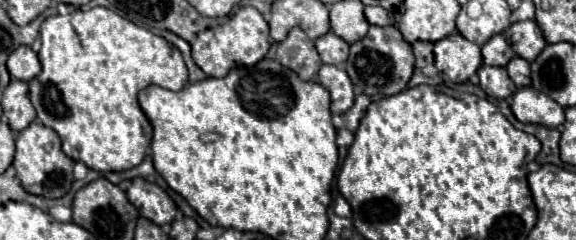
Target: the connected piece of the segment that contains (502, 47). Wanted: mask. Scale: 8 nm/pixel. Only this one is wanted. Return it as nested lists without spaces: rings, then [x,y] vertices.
[[[498,34],[498,36],[492,36],[482,46],[482,56],[484,56],[484,64],[488,66],[506,66],[514,58],[514,50],[506,42],[506,38]]]

